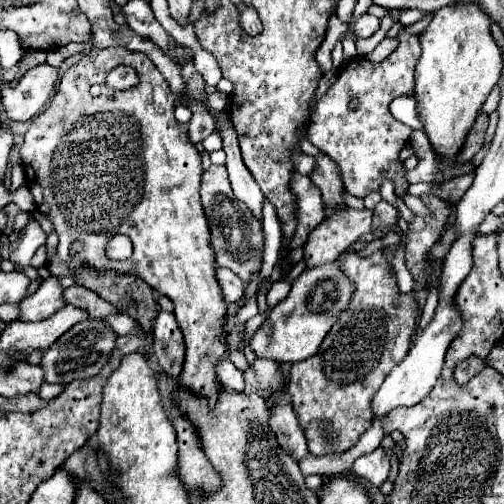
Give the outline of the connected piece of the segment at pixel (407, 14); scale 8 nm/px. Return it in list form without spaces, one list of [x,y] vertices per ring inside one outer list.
[[[390,9],[386,15],[388,15],[388,17],[396,17],[396,21],[402,23],[402,25],[412,25],[412,23],[416,23],[416,21],[420,21],[420,19],[424,17],[422,11],[408,11],[408,9],[406,9],[406,11]]]

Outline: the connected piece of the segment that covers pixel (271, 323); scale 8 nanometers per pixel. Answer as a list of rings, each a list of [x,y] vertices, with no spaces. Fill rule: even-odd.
[[[338,261],[330,265],[322,265],[322,269],[306,269],[294,283],[286,299],[282,299],[276,307],[268,311],[266,321],[260,329],[248,339],[248,345],[256,353],[256,357],[274,359],[278,363],[296,363],[306,357],[312,357],[322,343],[322,337],[330,331],[330,325],[338,319],[338,313],[350,301],[350,293],[354,285],[342,277],[338,269]]]

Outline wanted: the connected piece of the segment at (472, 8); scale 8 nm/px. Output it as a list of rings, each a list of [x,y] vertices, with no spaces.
[[[478,3],[448,5],[434,13],[434,19],[426,27],[426,31],[420,35],[422,57],[416,65],[414,97],[418,101],[418,111],[420,111],[420,119],[424,123],[424,131],[428,135],[428,139],[432,141],[436,153],[442,157],[450,159],[462,147],[462,141],[478,115],[478,109],[482,107],[484,99],[498,83],[498,73],[502,69],[502,53],[490,33],[490,23],[492,23],[490,15],[482,13]]]

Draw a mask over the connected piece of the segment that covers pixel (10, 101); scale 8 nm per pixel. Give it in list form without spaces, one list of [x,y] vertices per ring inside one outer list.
[[[42,63],[30,69],[14,89],[6,85],[2,89],[2,105],[6,117],[12,121],[34,119],[46,107],[46,101],[58,87],[58,79],[60,79],[58,67]]]

